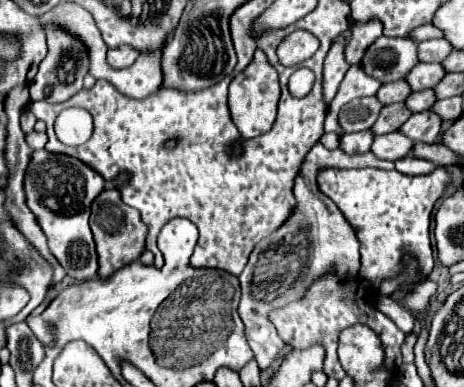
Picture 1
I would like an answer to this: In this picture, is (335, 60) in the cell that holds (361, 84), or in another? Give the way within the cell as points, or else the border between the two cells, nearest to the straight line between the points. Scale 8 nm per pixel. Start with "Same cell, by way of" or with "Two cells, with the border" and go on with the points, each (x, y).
Two cells, with the border (328, 104), (330, 104), (330, 102), (333, 100), (333, 97), (335, 97), (335, 95), (337, 94), (339, 85), (341, 84), (349, 68), (353, 67)

